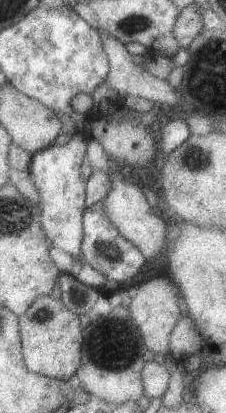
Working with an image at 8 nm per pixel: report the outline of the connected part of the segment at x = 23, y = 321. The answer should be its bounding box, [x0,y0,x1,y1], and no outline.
[19,295,84,380]

